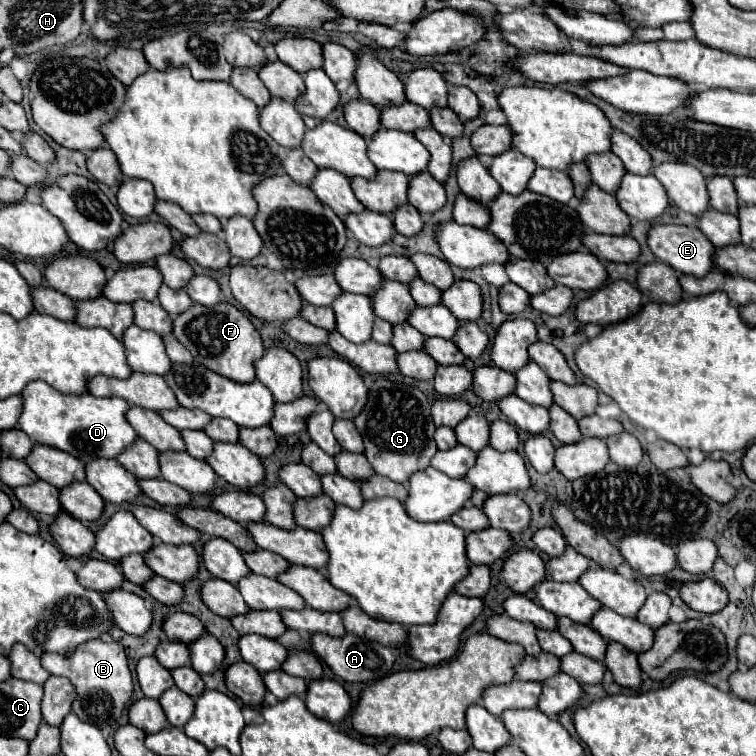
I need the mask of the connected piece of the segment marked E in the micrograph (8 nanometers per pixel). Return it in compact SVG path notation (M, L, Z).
M653 224L647 230L647 244L657 260L669 264L675 272L705 276L713 268L711 254L715 252L713 244L693 226L679 226L679 224Z

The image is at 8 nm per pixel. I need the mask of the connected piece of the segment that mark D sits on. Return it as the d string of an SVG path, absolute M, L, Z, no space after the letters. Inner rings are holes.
M29 382L25 390L21 392L23 398L23 412L19 418L19 428L35 442L35 444L47 444L53 448L59 448L81 462L89 462L95 456L97 458L117 458L123 448L135 442L137 434L133 432L131 424L125 420L125 412L129 404L123 398L97 398L91 394L83 394L81 398L73 398L73 394L61 394L59 390L53 390L45 382Z

